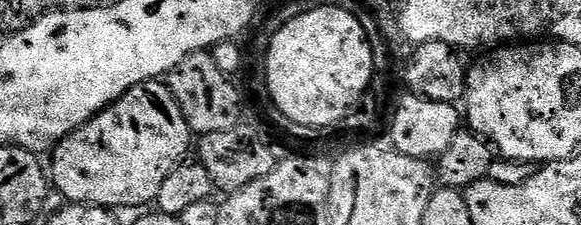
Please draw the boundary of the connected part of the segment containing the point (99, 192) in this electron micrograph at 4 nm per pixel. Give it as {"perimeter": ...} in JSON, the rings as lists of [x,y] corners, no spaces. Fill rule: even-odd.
{"perimeter":[[[141,80],[130,85],[124,91],[125,95],[122,93],[120,96],[114,97],[108,105],[101,108],[106,108],[106,110],[98,109],[96,111],[98,114],[90,122],[85,122],[78,130],[71,131],[54,148],[51,182],[52,185],[53,182],[57,185],[59,193],[69,197],[66,199],[88,200],[93,204],[105,204],[108,203],[108,198],[129,198],[132,194],[141,194],[149,185],[150,189],[158,181],[159,175],[174,161],[172,158],[176,154],[184,152],[185,145],[188,144],[189,137],[191,137],[187,120],[179,108],[179,104],[173,98],[173,93],[170,92],[168,85],[164,81],[153,81],[157,80]]]}

